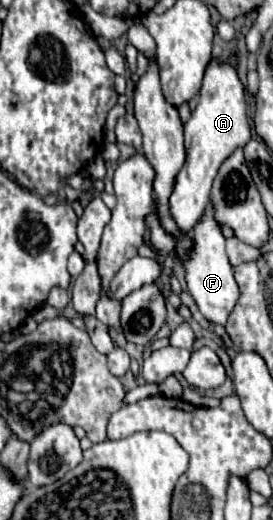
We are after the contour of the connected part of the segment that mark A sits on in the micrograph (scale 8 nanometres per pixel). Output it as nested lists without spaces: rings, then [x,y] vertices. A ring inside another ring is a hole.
[[[211,58],[211,62],[205,68],[199,92],[199,104],[195,106],[189,122],[185,124],[187,162],[175,178],[175,188],[169,198],[171,214],[177,226],[181,226],[181,230],[191,232],[193,226],[201,220],[205,206],[209,204],[209,190],[221,162],[235,148],[243,148],[249,140],[251,140],[251,130],[247,122],[245,88],[237,76],[237,68],[229,62],[217,62],[215,58]]]

